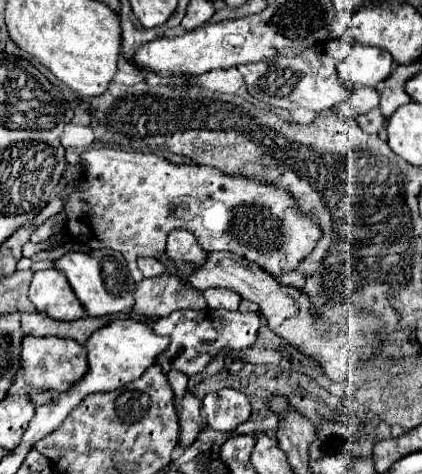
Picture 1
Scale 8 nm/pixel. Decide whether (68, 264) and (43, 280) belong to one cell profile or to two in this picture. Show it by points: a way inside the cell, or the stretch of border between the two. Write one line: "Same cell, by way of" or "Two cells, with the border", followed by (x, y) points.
Two cells, with the border (53, 268), (63, 273), (67, 278), (72, 292), (77, 296), (80, 304), (83, 305), (86, 316)

